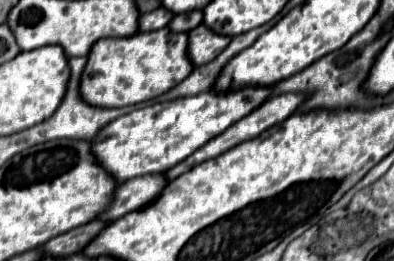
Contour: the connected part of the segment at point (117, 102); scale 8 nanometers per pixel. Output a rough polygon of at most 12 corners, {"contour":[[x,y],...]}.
{"contour":[[168,28],[92,44],[80,96],[122,108],[192,72]]}

